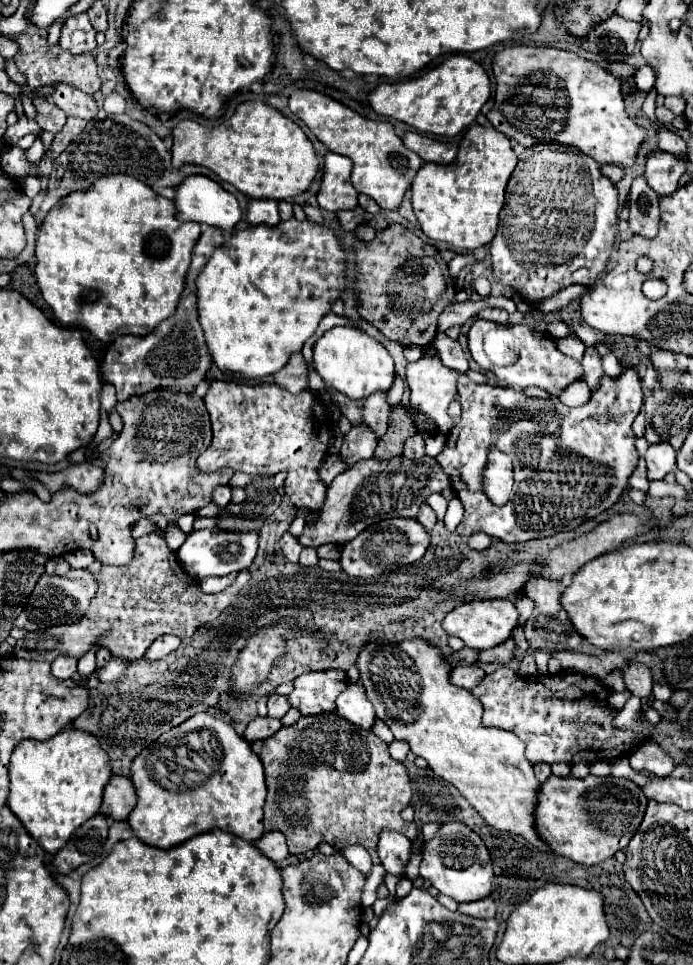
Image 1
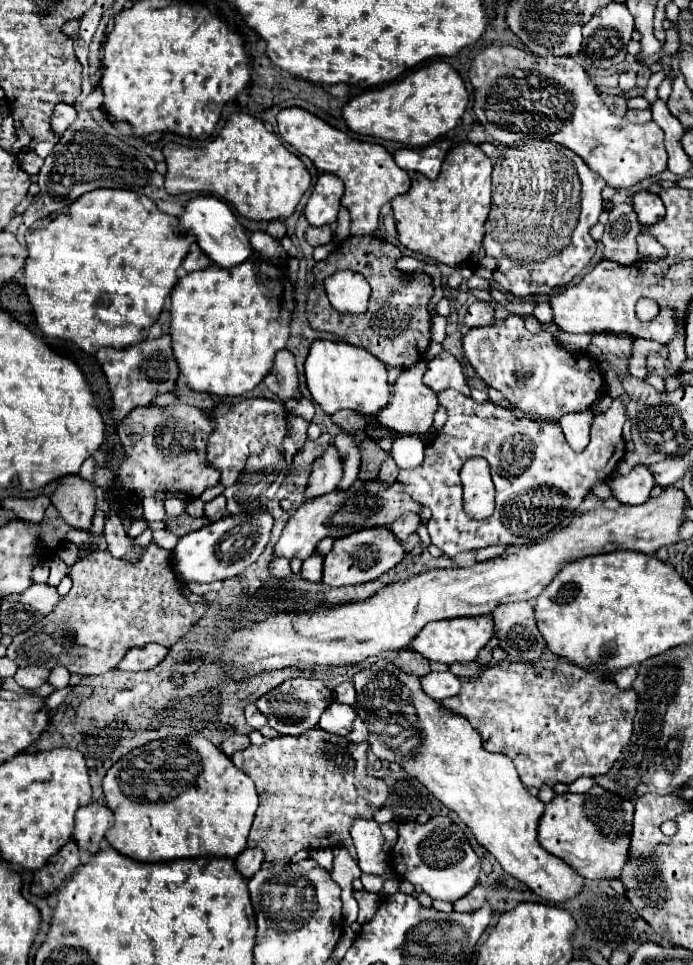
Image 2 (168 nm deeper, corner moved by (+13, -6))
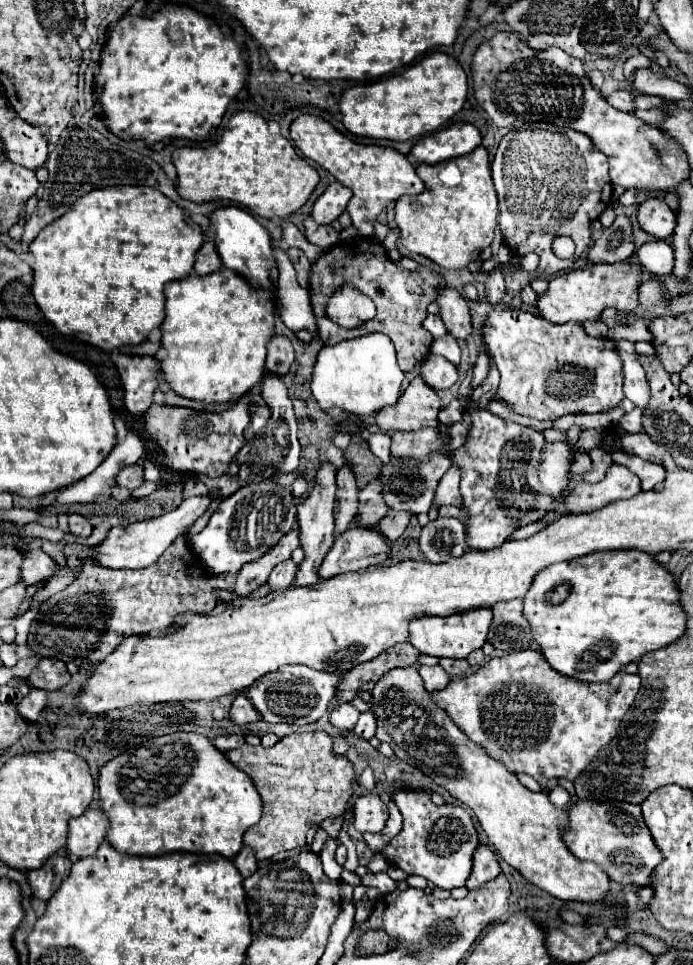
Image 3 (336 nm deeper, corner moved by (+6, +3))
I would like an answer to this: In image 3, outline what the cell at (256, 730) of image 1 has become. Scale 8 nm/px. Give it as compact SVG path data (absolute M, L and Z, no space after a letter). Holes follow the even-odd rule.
M223 734L223 736L215 738L213 744L215 744L215 748L219 748L221 752L227 752L227 750L233 750L233 748L245 744L245 736L243 736L243 734Z

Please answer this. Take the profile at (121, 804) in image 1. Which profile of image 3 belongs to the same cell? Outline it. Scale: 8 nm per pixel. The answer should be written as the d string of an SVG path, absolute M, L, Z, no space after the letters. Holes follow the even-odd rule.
M89 808L81 816L69 820L69 838L67 838L67 852L71 856L93 856L105 834L109 830L109 818L101 808Z

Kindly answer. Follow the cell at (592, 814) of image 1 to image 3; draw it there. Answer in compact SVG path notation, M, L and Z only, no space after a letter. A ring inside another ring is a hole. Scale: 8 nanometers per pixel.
M577 800L569 806L569 824L561 830L565 846L581 860L595 862L607 876L625 886L647 886L653 868L661 862L661 852L653 844L643 822L641 806L631 802Z

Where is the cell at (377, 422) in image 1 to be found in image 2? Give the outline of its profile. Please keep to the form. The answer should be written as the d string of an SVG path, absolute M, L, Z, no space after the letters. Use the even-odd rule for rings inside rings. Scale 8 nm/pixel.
M340 431L334 439L334 447L338 449L338 455L342 457L342 481L338 483L336 489L348 489L350 485L354 485L354 481L358 479L358 469L360 469L360 449L356 447L356 441L352 435L348 435L346 431Z

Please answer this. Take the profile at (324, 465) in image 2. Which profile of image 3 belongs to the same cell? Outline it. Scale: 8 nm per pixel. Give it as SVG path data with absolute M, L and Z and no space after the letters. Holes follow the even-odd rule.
M323 462L317 470L317 476L313 480L309 496L297 506L297 524L301 530L301 548L305 552L305 560L297 568L297 576L295 576L297 586L311 586L311 584L317 584L321 580L319 578L319 566L335 542L335 522L333 522L333 508L337 502L335 494L337 494L337 468L331 462Z

